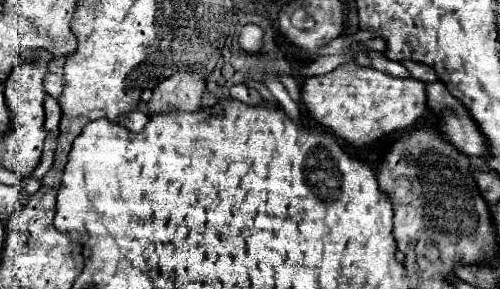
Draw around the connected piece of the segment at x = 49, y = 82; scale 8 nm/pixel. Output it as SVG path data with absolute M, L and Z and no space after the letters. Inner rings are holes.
M48 73L46 81L44 81L44 89L46 89L46 93L50 93L54 97L60 97L62 89L64 89L64 77L56 75L56 73Z

